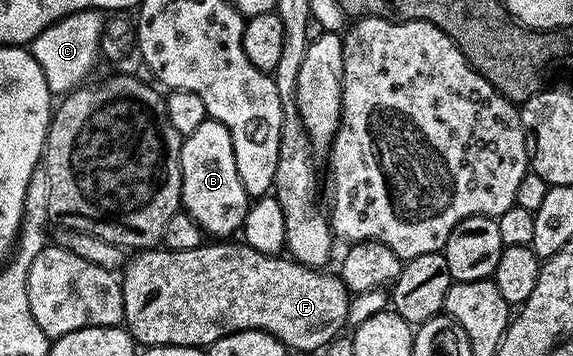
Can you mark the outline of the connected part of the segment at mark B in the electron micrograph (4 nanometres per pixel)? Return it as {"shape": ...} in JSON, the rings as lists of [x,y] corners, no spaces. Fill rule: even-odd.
{"shape":[[[207,119],[196,131],[185,134],[180,151],[182,172],[181,208],[202,230],[214,239],[230,239],[241,230],[251,198],[246,196],[244,183],[236,172],[236,151],[228,127]]]}

